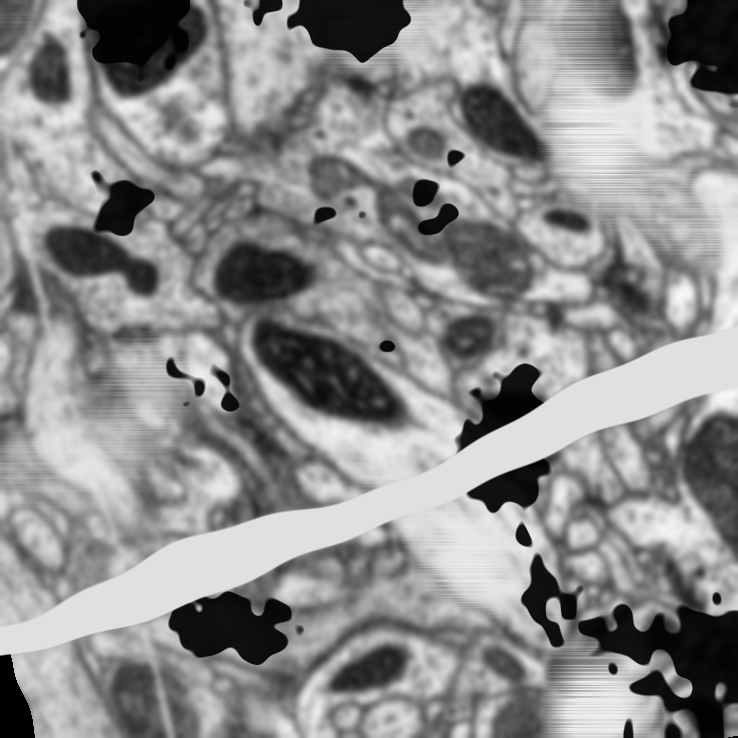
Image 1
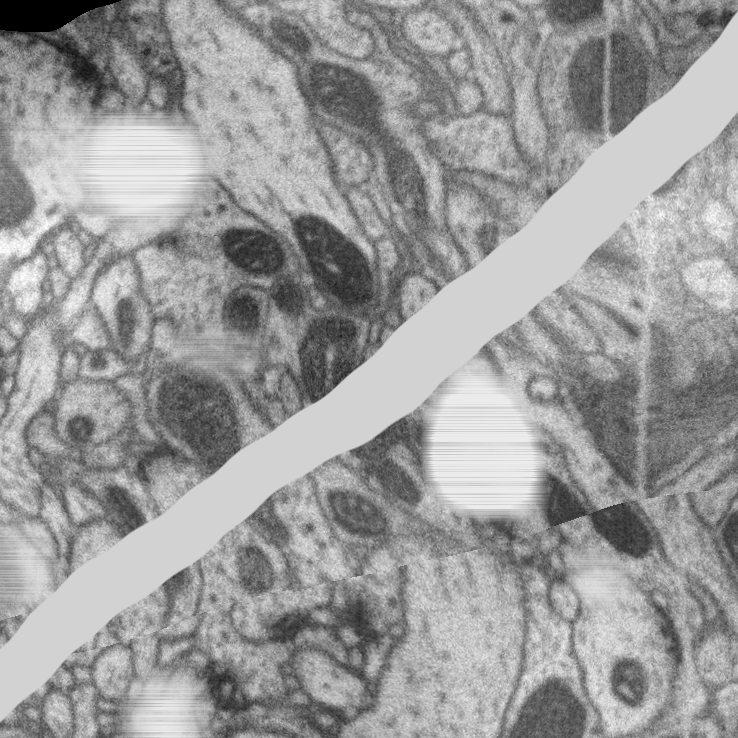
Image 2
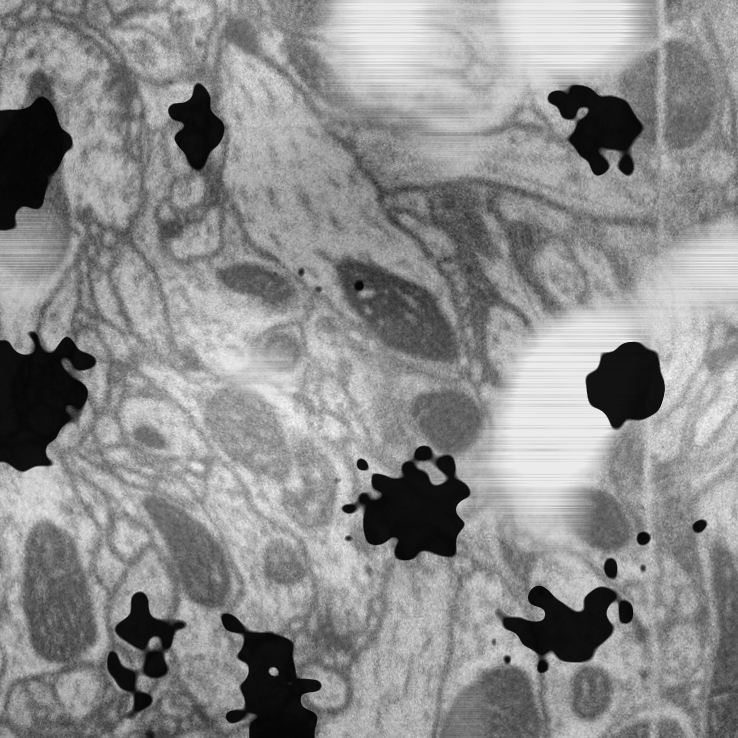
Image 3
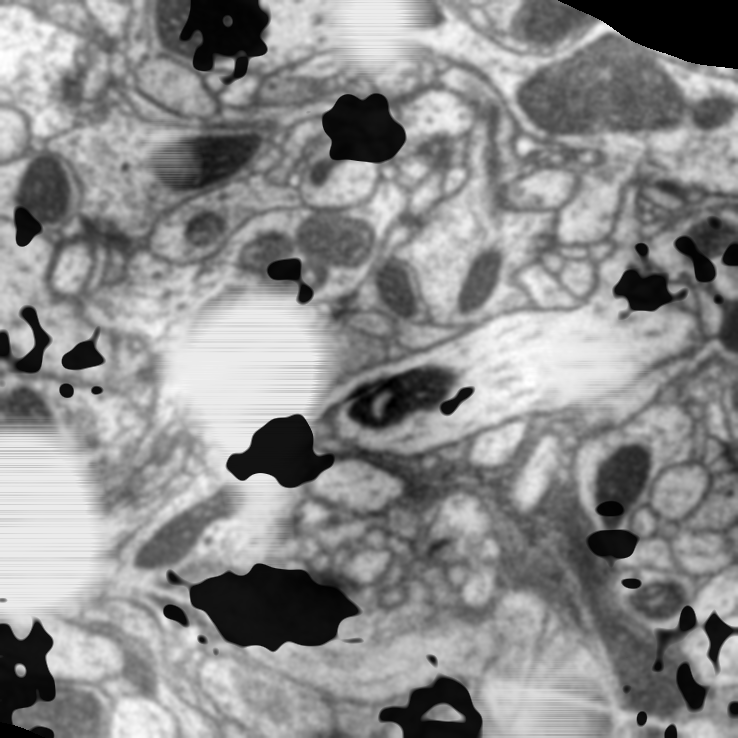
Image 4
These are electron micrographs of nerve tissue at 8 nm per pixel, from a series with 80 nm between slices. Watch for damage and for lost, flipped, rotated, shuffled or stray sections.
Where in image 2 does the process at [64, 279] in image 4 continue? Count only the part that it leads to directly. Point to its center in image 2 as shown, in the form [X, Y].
[333, 685]

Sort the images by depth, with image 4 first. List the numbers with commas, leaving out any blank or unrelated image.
4, 1, 3, 2

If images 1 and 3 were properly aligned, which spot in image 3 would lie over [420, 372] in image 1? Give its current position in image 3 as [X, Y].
[326, 318]

